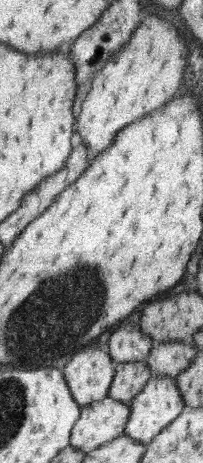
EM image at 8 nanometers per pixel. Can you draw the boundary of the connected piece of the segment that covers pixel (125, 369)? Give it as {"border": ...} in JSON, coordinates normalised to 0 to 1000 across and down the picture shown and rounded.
{"border":[[[714,782],[581,784],[537,853],[581,866],[601,866],[601,873],[635,875],[655,857],[675,855],[714,836],[734,823],[734,812],[739,801]]]}

